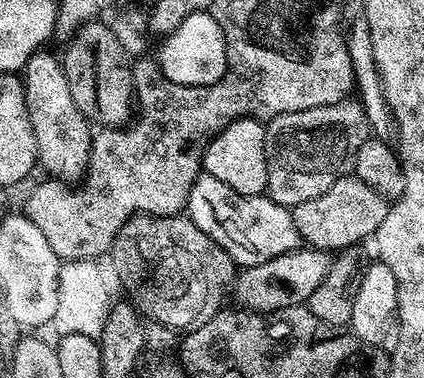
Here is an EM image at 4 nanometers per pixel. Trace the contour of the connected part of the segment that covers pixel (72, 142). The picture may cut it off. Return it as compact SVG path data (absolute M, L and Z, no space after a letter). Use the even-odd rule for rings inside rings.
M49 49L36 51L23 68L27 113L37 142L37 162L46 176L75 181L84 174L95 131L79 105L75 105L75 97L71 97L71 85L67 85L60 58L45 50Z

